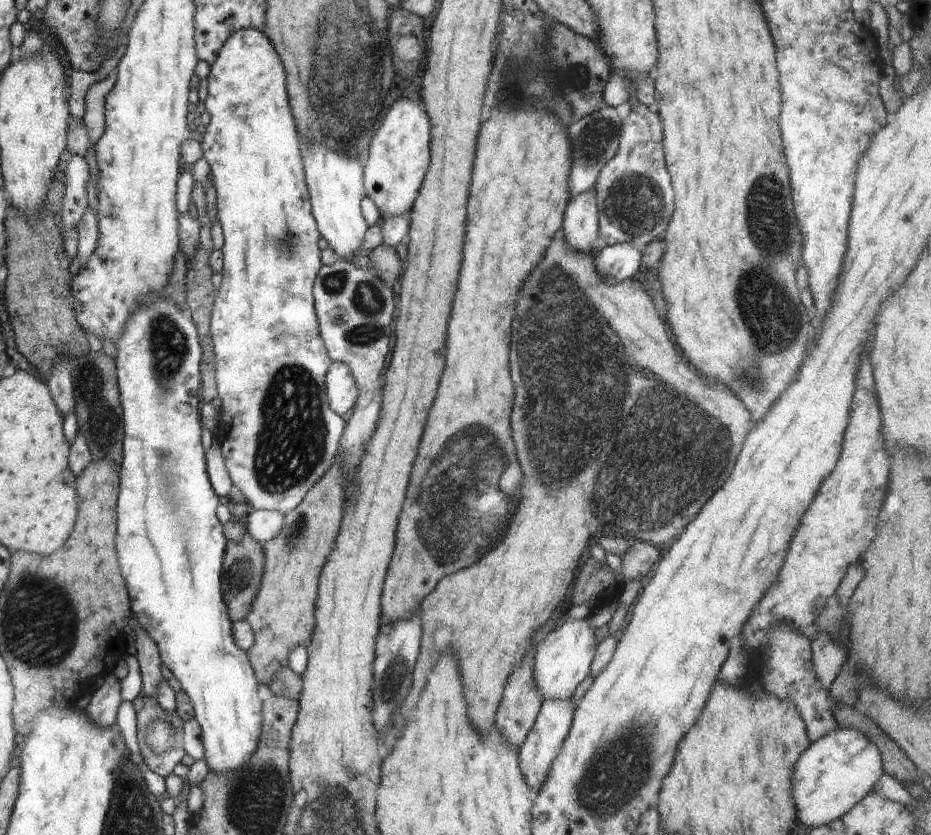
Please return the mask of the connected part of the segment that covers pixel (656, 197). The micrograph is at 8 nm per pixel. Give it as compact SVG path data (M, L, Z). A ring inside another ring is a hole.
M634 99L632 103L630 114L623 120L618 152L604 164L598 175L596 206L599 233L608 240L608 245L635 244L642 250L652 240L664 236L674 210L674 190L664 162L662 120L646 104Z

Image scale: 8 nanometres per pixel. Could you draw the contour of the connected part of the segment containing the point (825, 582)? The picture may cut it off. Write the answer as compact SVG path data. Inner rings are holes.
M868 353L863 355L856 373L856 386L845 430L846 444L842 444L840 460L824 484L820 484L808 512L804 512L800 518L800 526L790 540L780 576L776 576L772 588L768 588L741 628L746 665L745 676L737 684L737 689L748 692L754 700L762 700L766 694L762 670L770 654L768 634L772 628L788 624L792 630L802 634L804 629L813 626L824 607L835 598L848 568L858 562L862 552L876 536L878 512L882 508L888 470L891 468L882 438L882 418Z

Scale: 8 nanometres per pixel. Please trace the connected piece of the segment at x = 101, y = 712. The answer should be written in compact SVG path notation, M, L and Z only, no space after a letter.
M114 674L105 677L104 684L96 690L85 709L86 714L99 724L100 728L112 729L115 726L118 707L122 702L119 682Z

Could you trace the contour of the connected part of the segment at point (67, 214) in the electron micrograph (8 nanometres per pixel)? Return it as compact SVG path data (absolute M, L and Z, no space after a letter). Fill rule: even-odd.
M72 155L65 171L66 183L64 200L64 226L75 228L88 208L86 200L86 182L88 182L88 164L85 158Z

